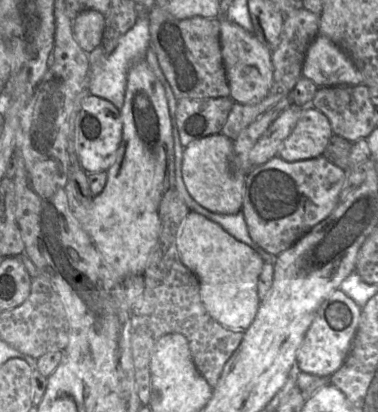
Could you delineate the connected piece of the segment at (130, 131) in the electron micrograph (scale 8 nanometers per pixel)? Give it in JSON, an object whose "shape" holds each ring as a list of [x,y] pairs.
{"shape":[[[141,60],[136,62],[131,66],[127,75],[127,85],[125,90],[125,99],[124,103],[120,109],[121,117],[123,121],[123,140],[119,146],[118,154],[115,163],[107,170],[107,182],[102,190],[102,192],[93,197],[92,202],[89,205],[83,205],[77,199],[76,188],[73,181],[69,178],[66,186],[66,194],[69,202],[69,207],[73,212],[74,216],[78,219],[80,225],[84,231],[90,236],[95,247],[100,252],[103,259],[106,263],[113,268],[121,277],[132,274],[141,274],[143,273],[148,258],[156,246],[159,238],[159,232],[161,227],[161,220],[159,215],[159,205],[163,195],[170,189],[174,188],[175,183],[175,166],[174,166],[174,120],[170,116],[169,107],[165,91],[159,80],[156,78],[152,69],[146,62],[146,60]]]}

